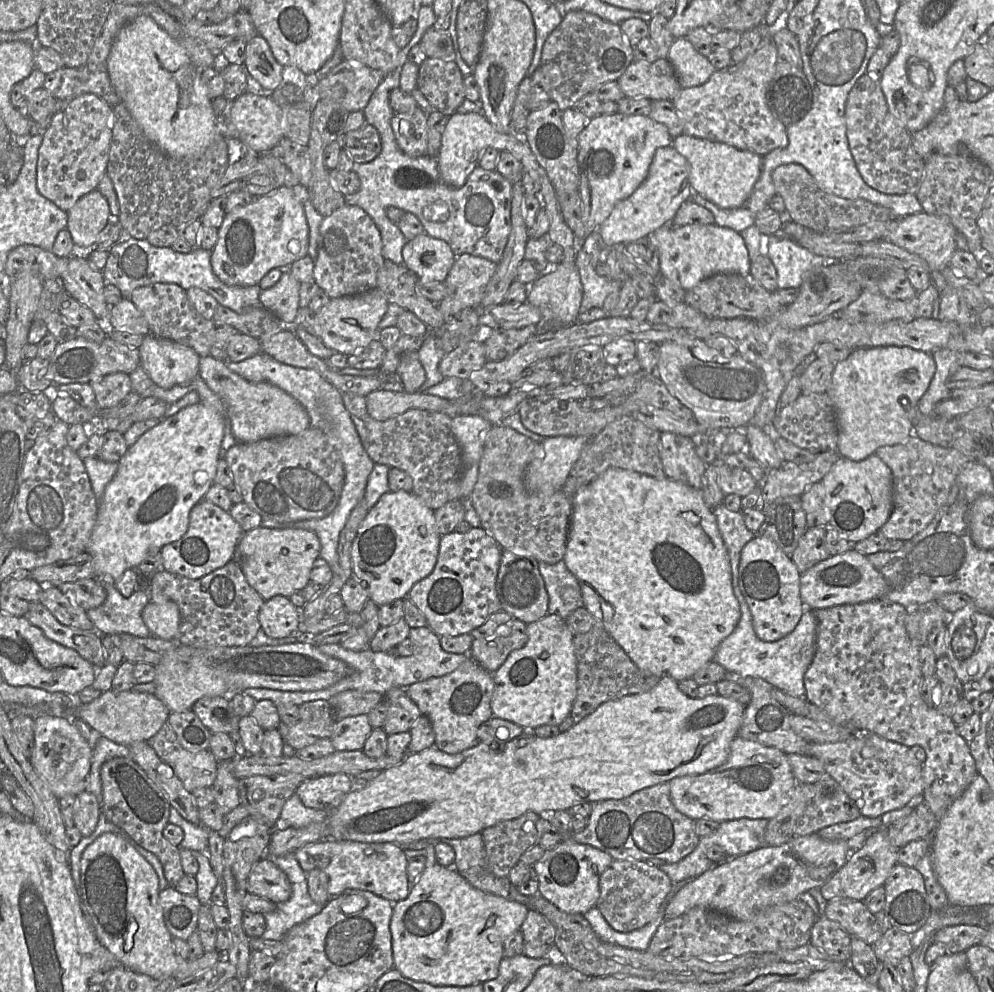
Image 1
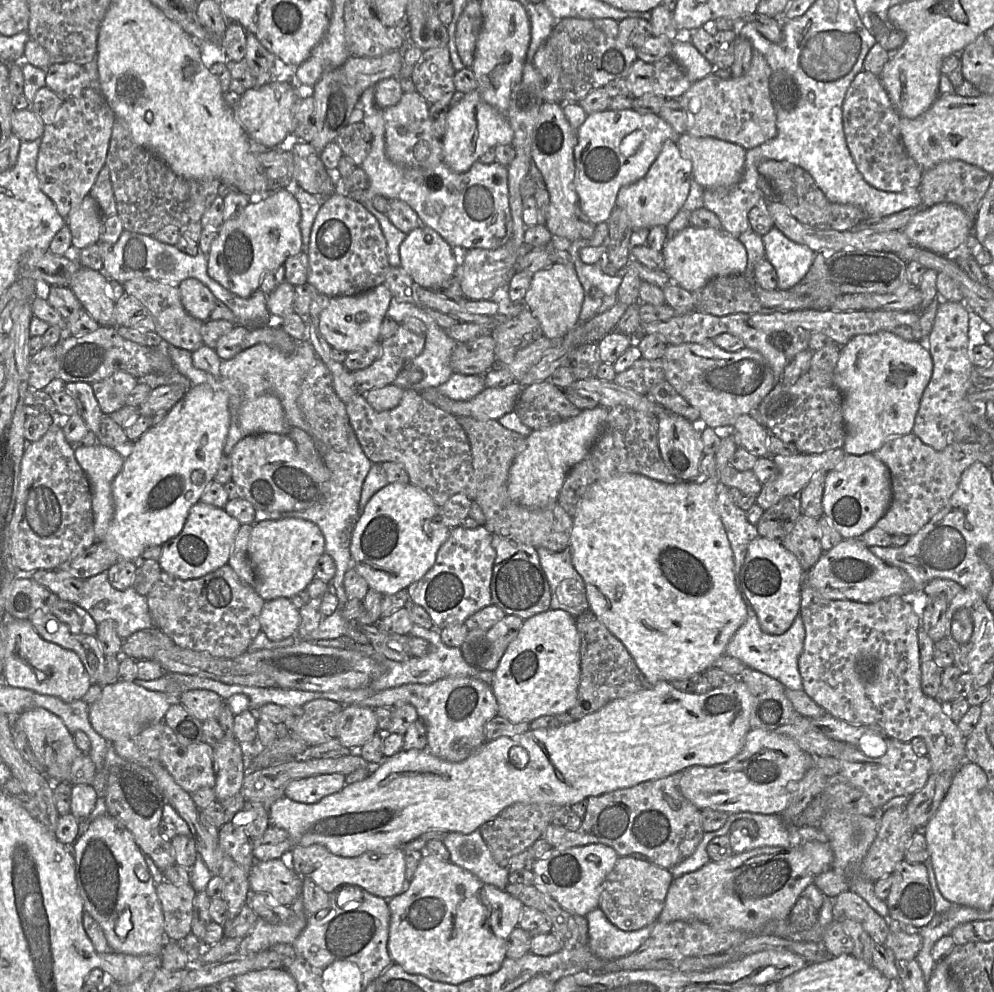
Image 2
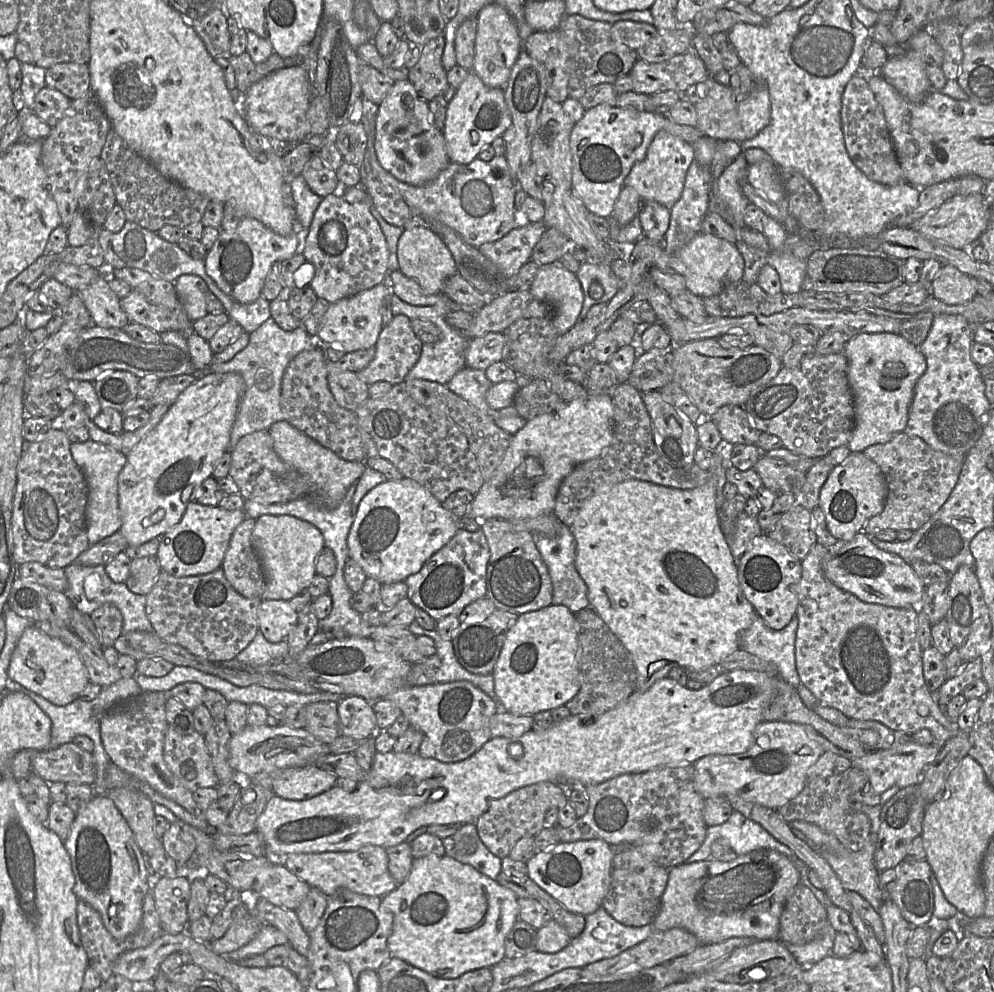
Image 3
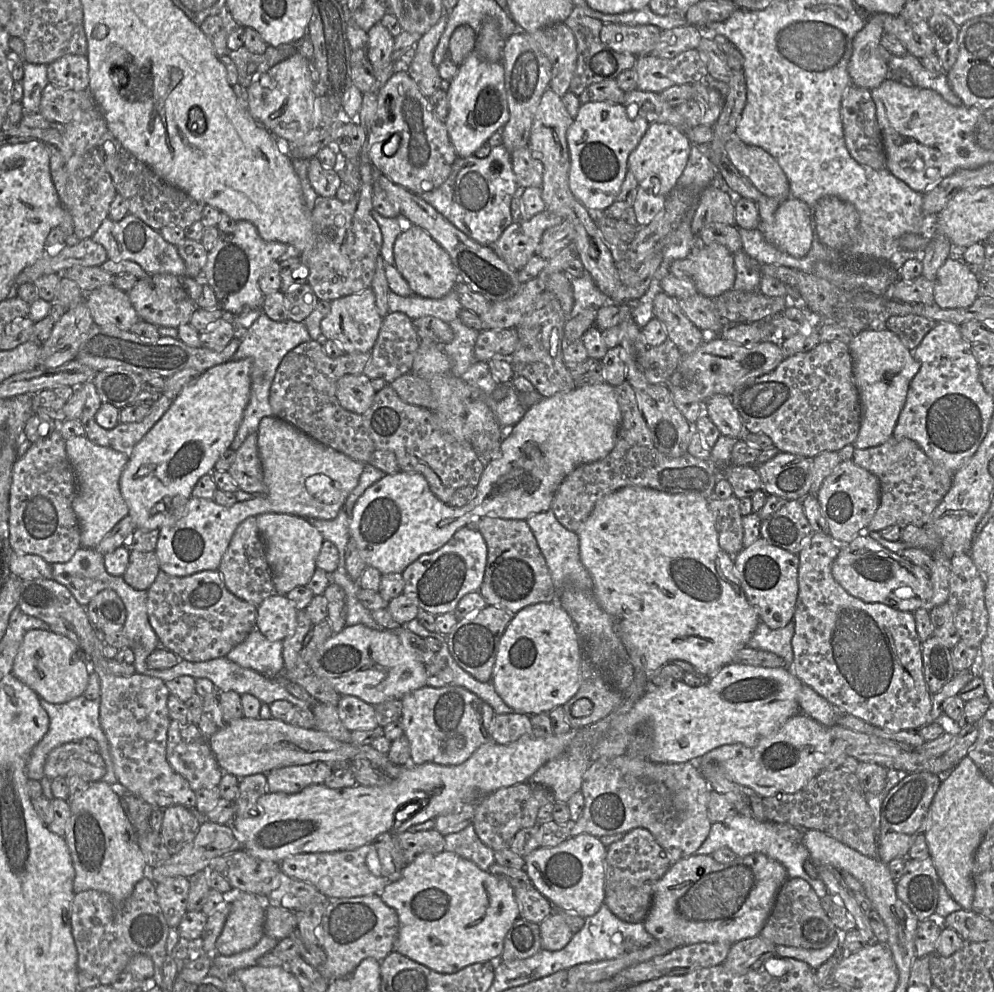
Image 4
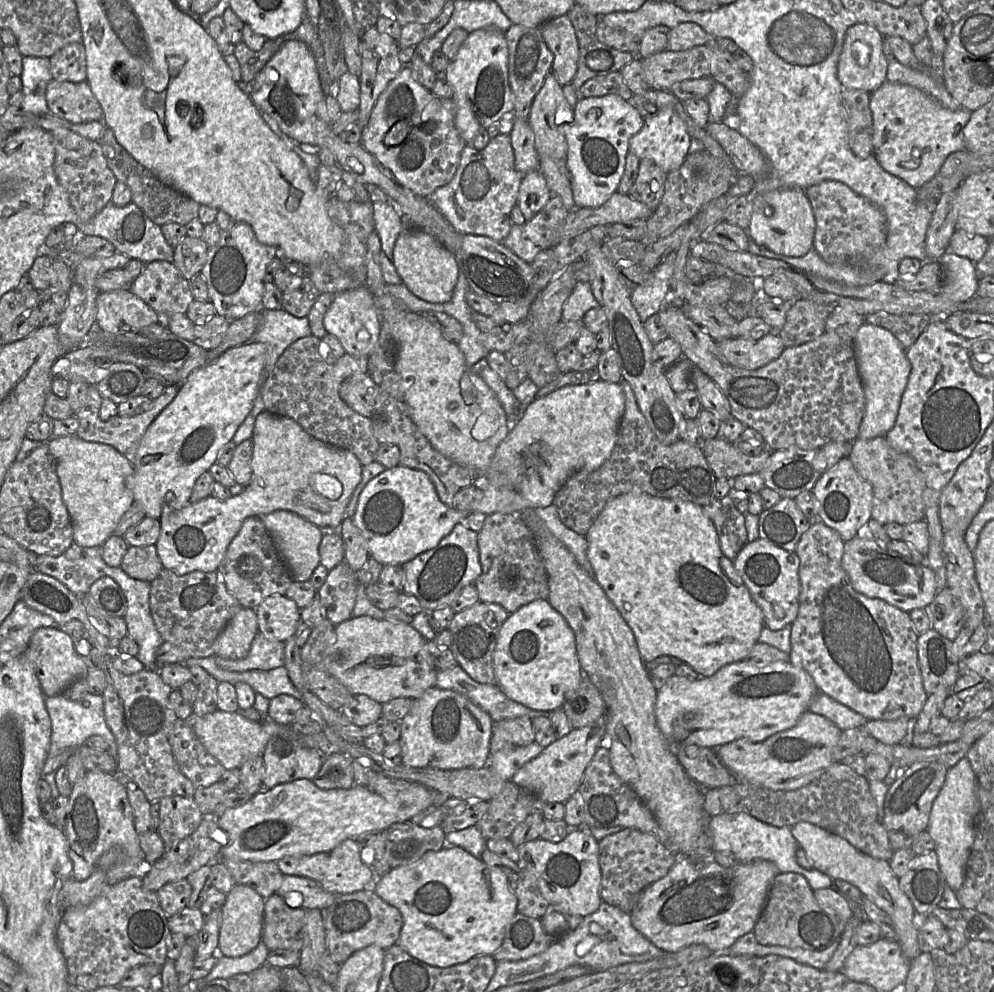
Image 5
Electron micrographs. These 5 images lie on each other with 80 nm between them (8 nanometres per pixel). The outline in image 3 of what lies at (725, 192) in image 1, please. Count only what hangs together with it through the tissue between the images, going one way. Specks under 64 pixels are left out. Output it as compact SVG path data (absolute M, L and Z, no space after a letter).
M704 136L693 142L692 147L694 158L703 166L710 167L713 159L716 159L718 167L714 168L714 179L717 179L740 154L743 154L739 142L715 140Z

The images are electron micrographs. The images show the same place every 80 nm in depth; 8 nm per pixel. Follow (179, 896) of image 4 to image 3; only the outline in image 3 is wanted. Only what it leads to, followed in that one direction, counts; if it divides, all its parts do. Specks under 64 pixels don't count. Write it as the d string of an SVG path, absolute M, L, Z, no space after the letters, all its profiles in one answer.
M154 873L151 892L160 917L163 933L178 934L188 925L188 901L191 883L184 876L161 878Z

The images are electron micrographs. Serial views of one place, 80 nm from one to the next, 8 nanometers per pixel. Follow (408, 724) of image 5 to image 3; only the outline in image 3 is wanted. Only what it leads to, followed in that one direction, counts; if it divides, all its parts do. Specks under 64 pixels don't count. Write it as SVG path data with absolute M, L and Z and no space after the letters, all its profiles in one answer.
M467 681L406 686L387 695L384 700L390 700L396 704L408 719L410 727L415 727L422 732L423 740L418 754L423 758L432 758L442 763L460 762L475 754L491 739L490 720L492 716L501 710L497 701Z

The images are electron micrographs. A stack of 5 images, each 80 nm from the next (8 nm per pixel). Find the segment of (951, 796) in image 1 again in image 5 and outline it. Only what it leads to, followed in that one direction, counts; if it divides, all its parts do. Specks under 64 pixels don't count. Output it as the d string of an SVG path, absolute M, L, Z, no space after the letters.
M822 521L810 524L797 544L796 553L800 559L799 578L801 592L798 615L792 623L790 662L794 666L806 671L811 676L818 692L832 697L839 703L863 715L868 720L896 720L900 717L907 717L910 720L915 720L923 709L928 697L923 686L923 679L918 662L917 640L919 634L915 630L909 613L882 599L867 597L857 592L852 587L850 579L842 566L844 551L845 541L841 538L840 534Z

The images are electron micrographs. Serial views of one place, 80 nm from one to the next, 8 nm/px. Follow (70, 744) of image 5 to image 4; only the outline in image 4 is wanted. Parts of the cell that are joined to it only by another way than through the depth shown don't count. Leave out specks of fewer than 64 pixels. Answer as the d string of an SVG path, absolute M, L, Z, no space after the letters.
M81 695L66 703L53 704L40 698L40 704L49 716L50 725L44 738L32 749L29 755L26 763L26 775L30 780L39 780L42 782L43 795L51 801L54 799L51 792L52 780L45 777L44 774L44 764L48 754L53 749L65 743L80 742L83 738L87 737L97 741L99 746L98 753L105 762L106 773L101 780L114 787L118 787L118 779L116 779L109 743L100 724L100 699L88 700L84 695Z

